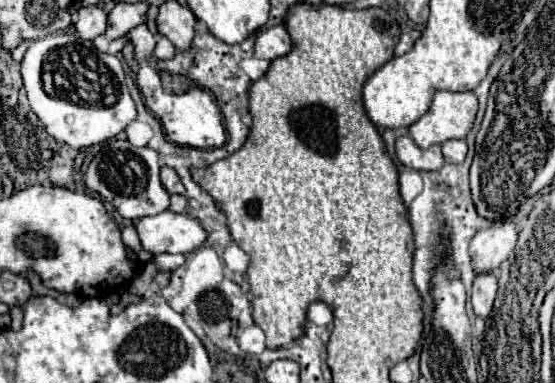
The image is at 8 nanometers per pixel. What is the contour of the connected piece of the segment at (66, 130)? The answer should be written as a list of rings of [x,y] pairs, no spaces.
[[[60,33],[60,35],[48,35],[36,39],[28,47],[22,59],[22,79],[24,79],[30,107],[34,109],[34,113],[46,125],[48,133],[58,143],[66,143],[76,149],[92,147],[116,137],[120,131],[124,131],[124,127],[130,121],[136,119],[136,105],[128,93],[126,75],[120,59],[116,55],[98,51],[92,45],[92,41],[80,39],[76,33]]]

